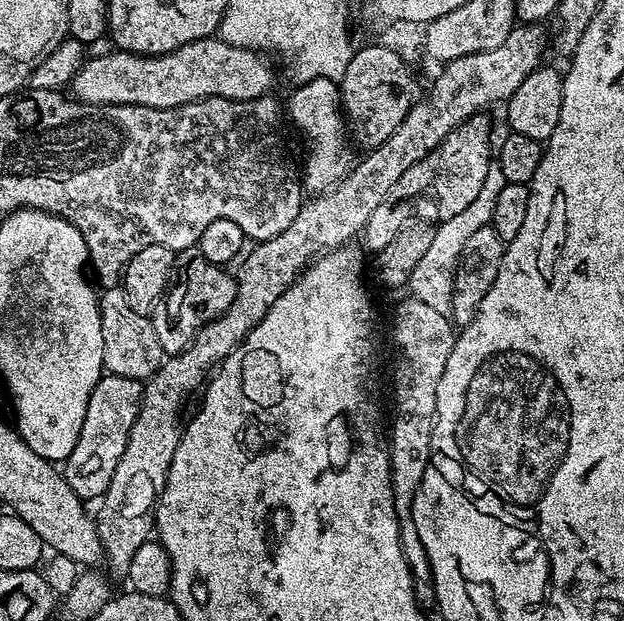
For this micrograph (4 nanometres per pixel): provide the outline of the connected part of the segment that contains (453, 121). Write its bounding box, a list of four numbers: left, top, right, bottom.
[93,23,549,578]

